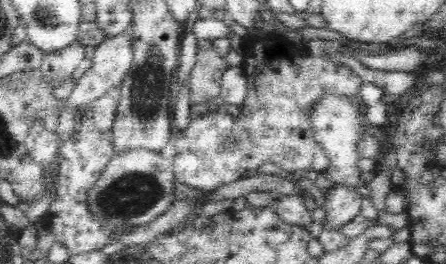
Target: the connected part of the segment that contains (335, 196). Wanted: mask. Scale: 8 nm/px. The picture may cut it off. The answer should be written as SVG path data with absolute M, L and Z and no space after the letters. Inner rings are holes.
M335 185L325 194L322 208L326 212L325 227L339 230L354 216L360 215L362 197L354 187Z

